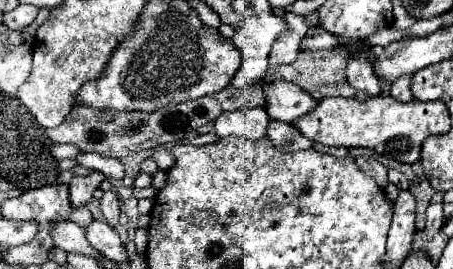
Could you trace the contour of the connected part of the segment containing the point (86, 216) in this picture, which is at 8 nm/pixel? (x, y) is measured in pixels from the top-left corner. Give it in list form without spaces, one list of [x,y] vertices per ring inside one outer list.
[[[83,207],[83,211],[71,211],[71,217],[69,217],[73,223],[81,225],[81,227],[87,227],[91,221],[93,221],[93,215],[87,207]]]

